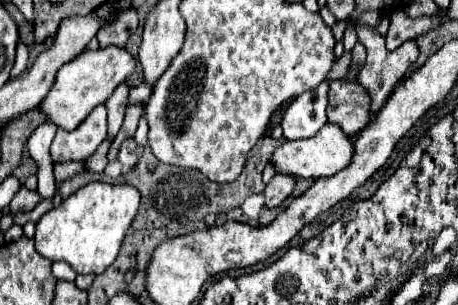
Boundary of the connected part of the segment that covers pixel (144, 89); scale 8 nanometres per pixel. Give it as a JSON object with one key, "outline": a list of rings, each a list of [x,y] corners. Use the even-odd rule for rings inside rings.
{"outline":[[[144,80],[140,85],[135,86],[129,91],[129,104],[147,103],[153,91],[153,85]]]}

